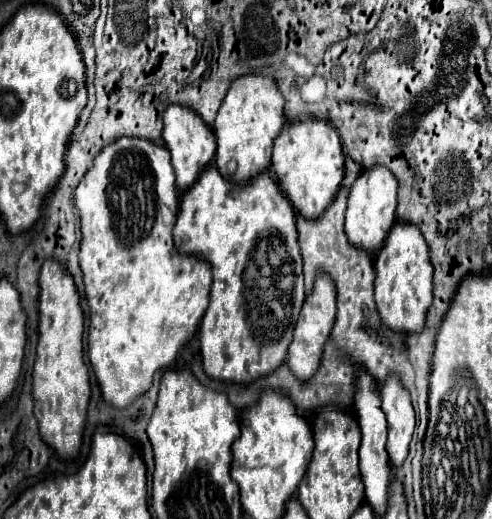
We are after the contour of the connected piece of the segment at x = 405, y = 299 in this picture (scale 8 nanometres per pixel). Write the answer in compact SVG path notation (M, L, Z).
M397 222L383 248L373 256L375 264L375 304L379 310L381 320L393 328L395 332L421 332L425 326L427 310L433 302L431 294L431 280L433 280L433 266L429 260L429 246L423 240L423 234L415 224Z

